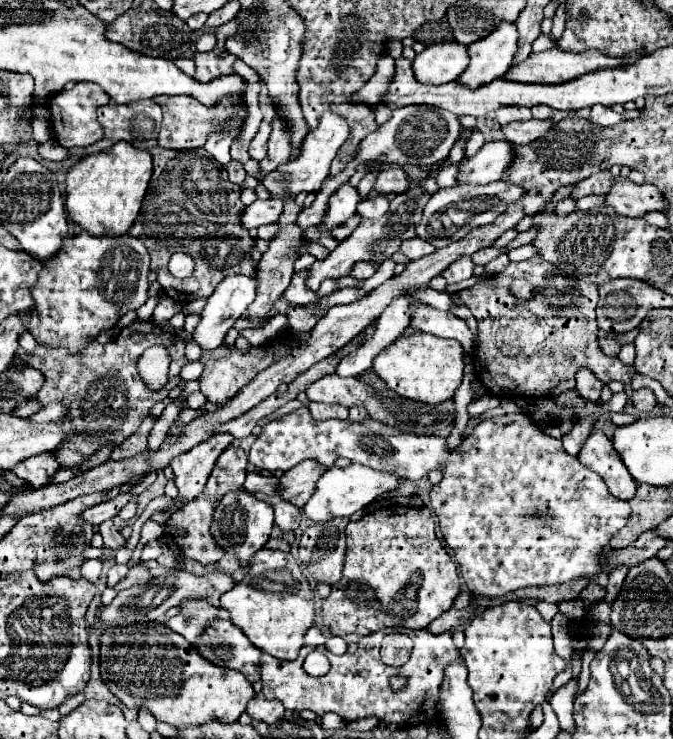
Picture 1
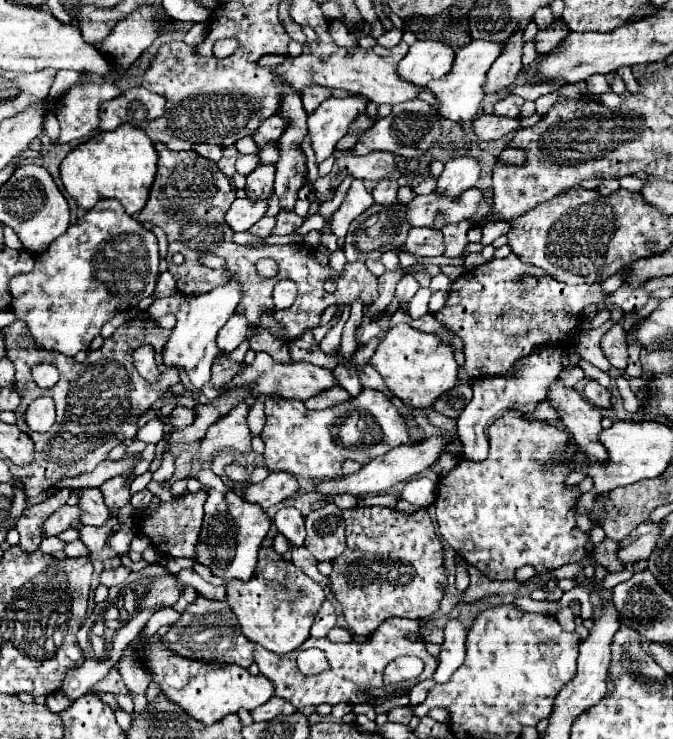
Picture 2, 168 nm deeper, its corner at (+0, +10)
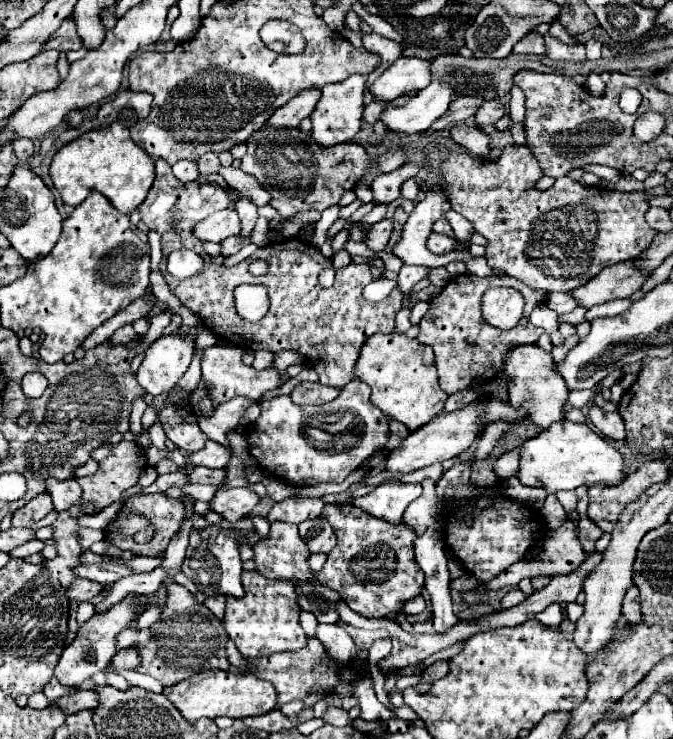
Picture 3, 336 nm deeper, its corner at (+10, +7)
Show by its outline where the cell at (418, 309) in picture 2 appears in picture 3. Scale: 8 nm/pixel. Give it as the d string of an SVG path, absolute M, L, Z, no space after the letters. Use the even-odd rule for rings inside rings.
M402 308L402 310L396 314L396 332L404 334L404 332L412 326L410 320L408 320L408 316L410 316L410 310L408 310L408 308Z

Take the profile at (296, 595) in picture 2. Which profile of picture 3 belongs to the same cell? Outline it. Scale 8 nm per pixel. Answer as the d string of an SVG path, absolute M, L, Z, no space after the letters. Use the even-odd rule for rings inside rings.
M250 570L242 572L242 586L246 590L246 596L232 600L232 604L226 604L224 616L224 628L234 640L240 654L244 658L260 658L274 652L294 652L304 648L308 636L298 622L300 608L296 604L296 592L292 584L284 584L280 580L264 580L264 576L260 576L256 570Z

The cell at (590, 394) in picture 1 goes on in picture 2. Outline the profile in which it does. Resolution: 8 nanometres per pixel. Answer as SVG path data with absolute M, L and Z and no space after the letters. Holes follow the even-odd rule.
M588 381L586 383L586 387L584 387L584 397L592 403L592 405L596 405L596 407L600 407L600 409L610 409L612 405L610 405L610 393L608 393L608 389L604 389L598 381Z

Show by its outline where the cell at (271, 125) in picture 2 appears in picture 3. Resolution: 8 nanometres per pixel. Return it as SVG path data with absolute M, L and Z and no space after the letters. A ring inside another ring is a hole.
M306 88L296 98L292 98L288 104L284 104L278 112L274 112L268 120L268 124L298 128L300 120L312 114L318 100L320 100L320 90L318 88Z

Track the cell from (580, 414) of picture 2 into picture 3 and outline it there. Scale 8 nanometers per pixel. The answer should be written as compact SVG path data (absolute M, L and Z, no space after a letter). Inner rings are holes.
M520 344L512 348L504 358L504 372L512 378L508 386L510 404L514 408L524 408L528 412L528 420L540 428L548 428L552 422L564 420L562 410L568 402L568 390L564 388L562 376L552 372L552 362L552 354L542 350L538 344Z

